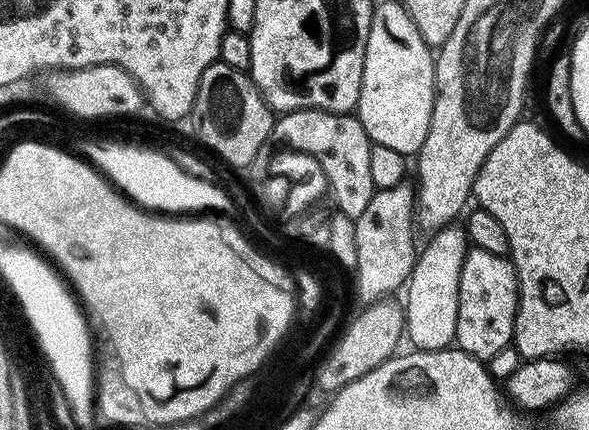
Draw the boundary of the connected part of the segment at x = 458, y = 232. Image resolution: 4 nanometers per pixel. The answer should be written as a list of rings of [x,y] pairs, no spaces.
[[[453,223],[444,226],[435,234],[436,237],[428,246],[419,250],[416,265],[408,277],[406,294],[402,301],[402,325],[406,330],[406,337],[412,340],[411,348],[418,349],[447,349],[455,342],[458,327],[458,303],[460,302],[460,276],[462,265],[470,248],[467,228]]]

